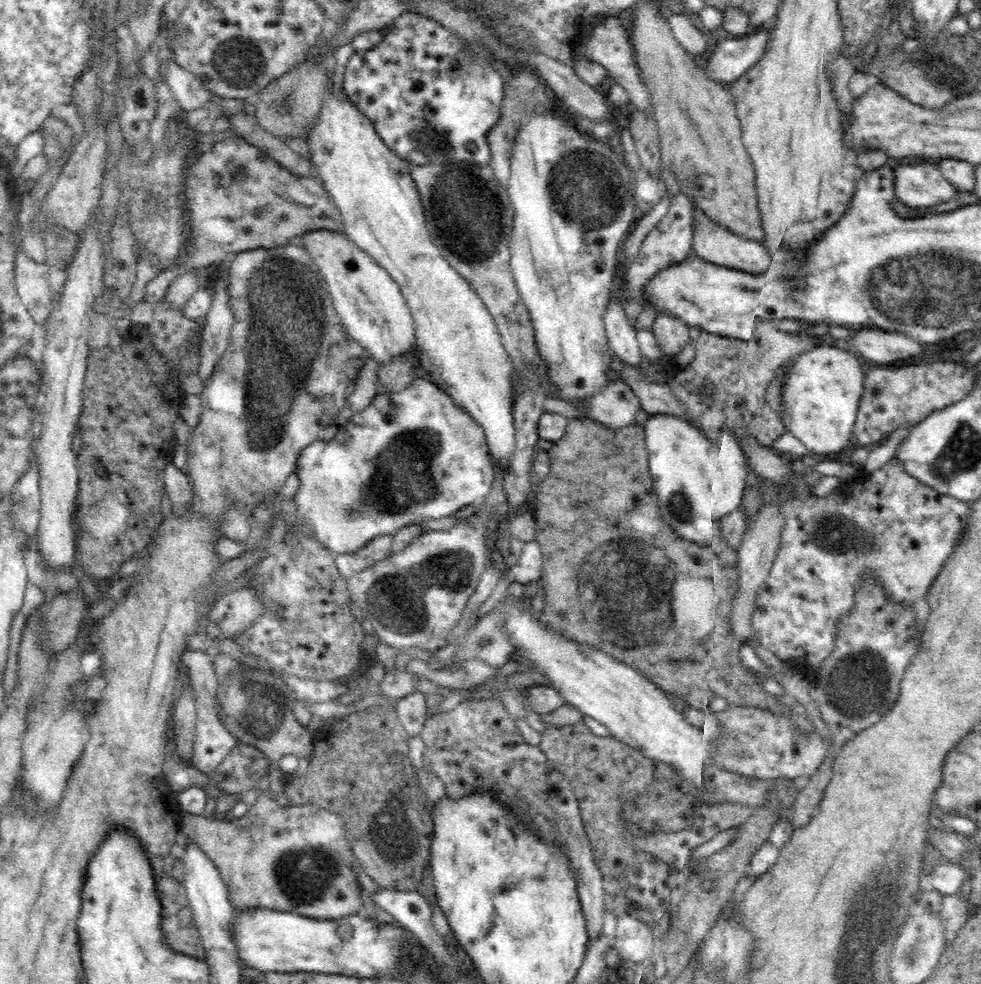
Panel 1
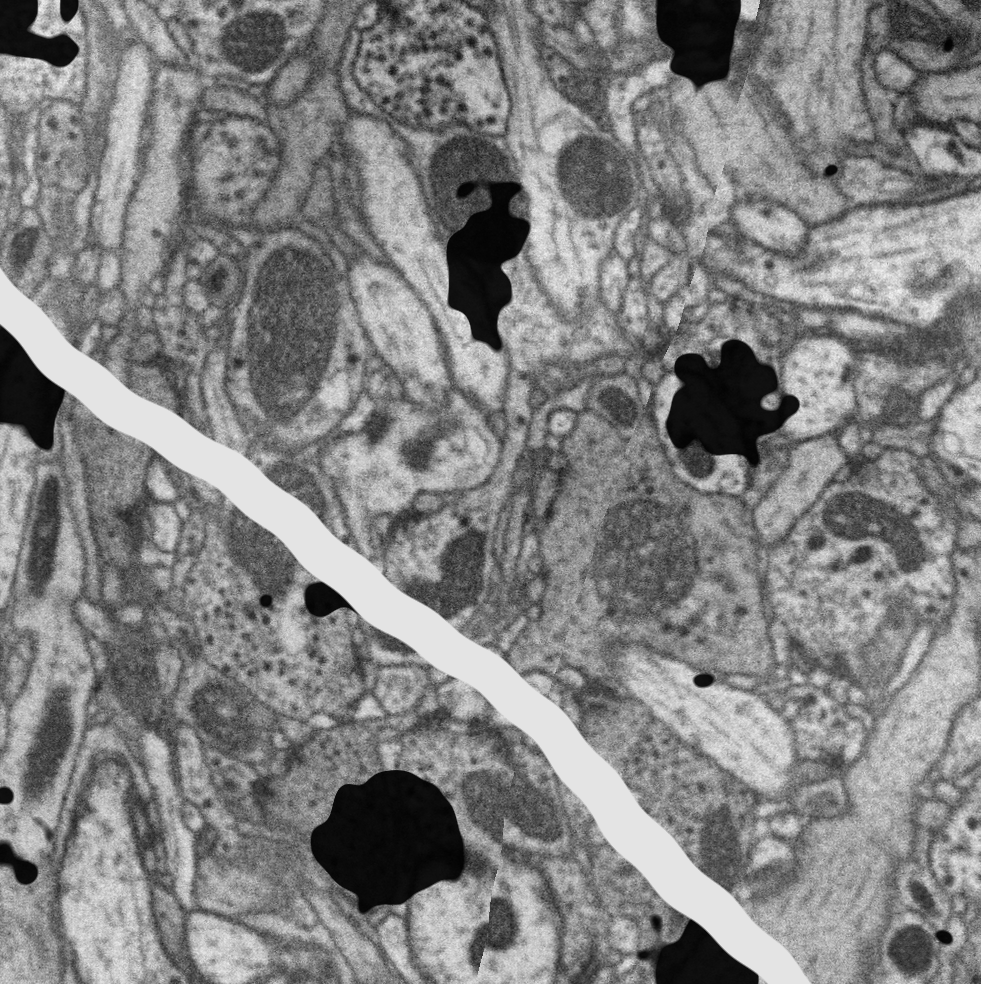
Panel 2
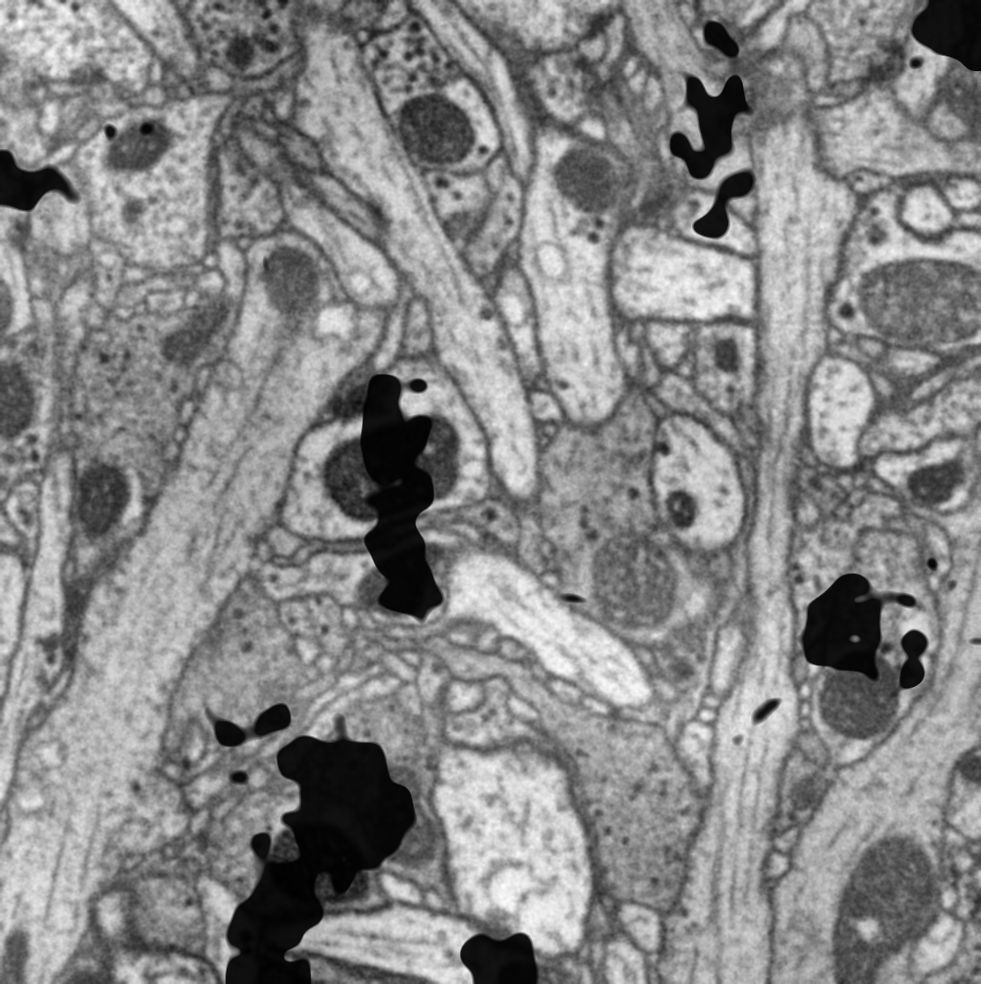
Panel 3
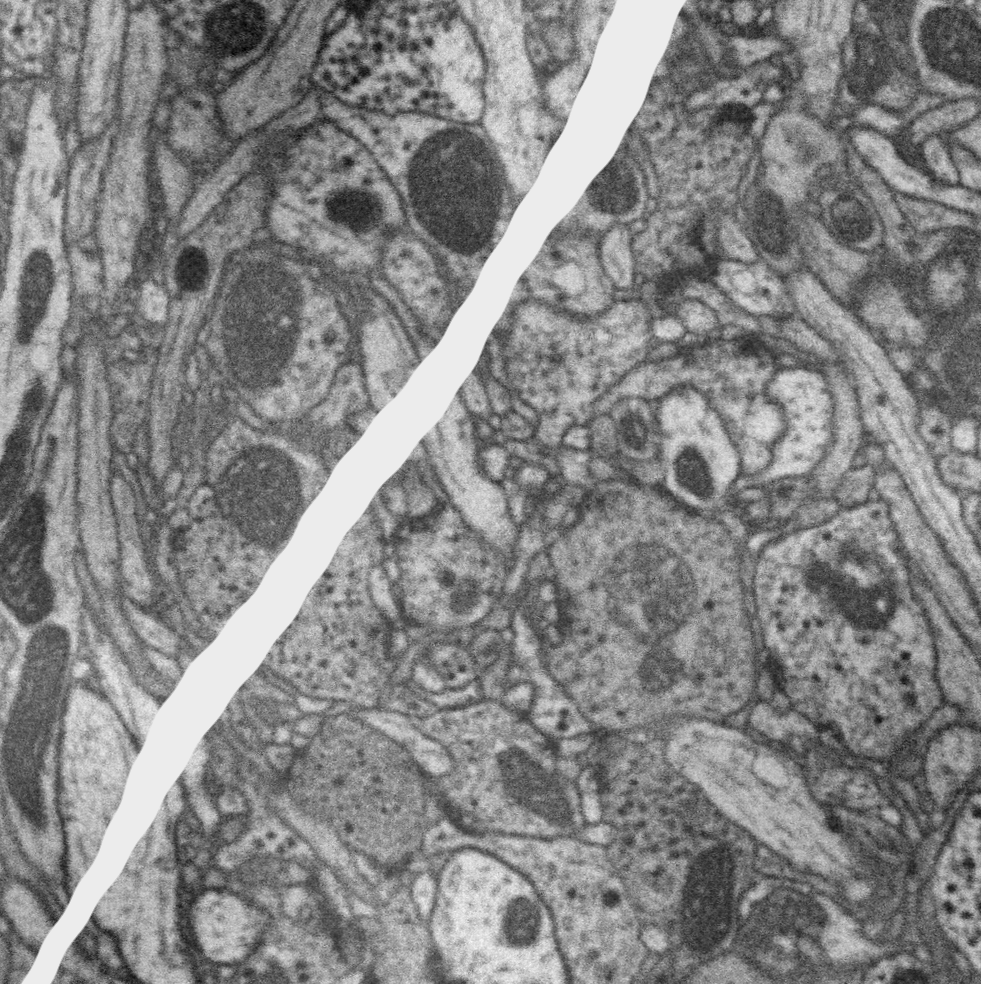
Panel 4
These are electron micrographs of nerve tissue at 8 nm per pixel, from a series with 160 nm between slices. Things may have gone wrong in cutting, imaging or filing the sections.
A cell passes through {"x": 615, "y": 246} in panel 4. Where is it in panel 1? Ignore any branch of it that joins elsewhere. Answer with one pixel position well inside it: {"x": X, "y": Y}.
{"x": 621, "y": 333}

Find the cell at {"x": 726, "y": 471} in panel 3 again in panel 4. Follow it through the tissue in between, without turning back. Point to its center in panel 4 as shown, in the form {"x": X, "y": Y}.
{"x": 701, "y": 464}

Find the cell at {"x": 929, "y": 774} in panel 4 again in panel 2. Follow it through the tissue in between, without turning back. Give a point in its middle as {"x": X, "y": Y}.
{"x": 980, "y": 727}

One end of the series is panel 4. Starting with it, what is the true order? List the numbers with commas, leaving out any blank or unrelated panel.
4, 2, 1, 3

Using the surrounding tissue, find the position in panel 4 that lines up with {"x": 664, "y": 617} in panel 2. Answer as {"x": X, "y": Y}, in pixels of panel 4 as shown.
{"x": 670, "y": 653}

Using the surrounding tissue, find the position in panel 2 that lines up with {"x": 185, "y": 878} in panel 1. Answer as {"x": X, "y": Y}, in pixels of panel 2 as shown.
{"x": 171, "y": 892}

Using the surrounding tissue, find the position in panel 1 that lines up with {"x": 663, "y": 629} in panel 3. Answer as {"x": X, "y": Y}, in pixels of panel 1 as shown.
{"x": 661, "y": 641}

